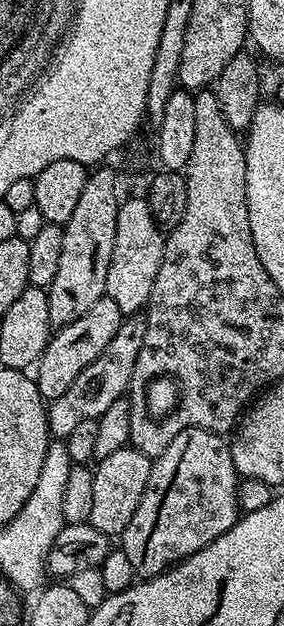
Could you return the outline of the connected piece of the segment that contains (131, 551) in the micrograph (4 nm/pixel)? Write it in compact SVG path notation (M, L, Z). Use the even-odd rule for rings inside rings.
M189 427L176 433L176 437L168 441L168 449L164 449L164 453L151 462L144 497L140 497L140 505L136 505L132 521L128 521L120 536L120 550L126 554L128 561L132 561L135 576L147 580L153 575L161 575L182 560L192 557L192 553L204 549L204 545L216 541L216 537L228 533L228 529L232 529L240 517L239 482L240 476L232 461L230 444L219 432Z

